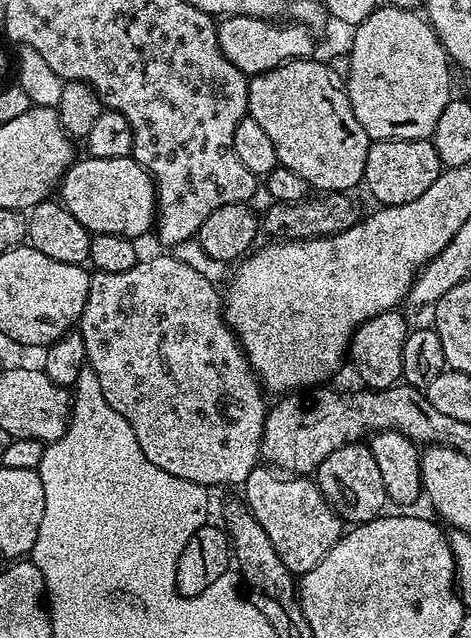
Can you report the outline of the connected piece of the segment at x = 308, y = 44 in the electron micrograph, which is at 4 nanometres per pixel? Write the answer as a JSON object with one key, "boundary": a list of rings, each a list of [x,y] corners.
{"boundary":[[[225,16],[217,23],[218,46],[238,70],[251,78],[266,70],[274,70],[287,60],[303,60],[311,57],[313,29],[299,22],[280,22],[259,20],[253,16]]]}

